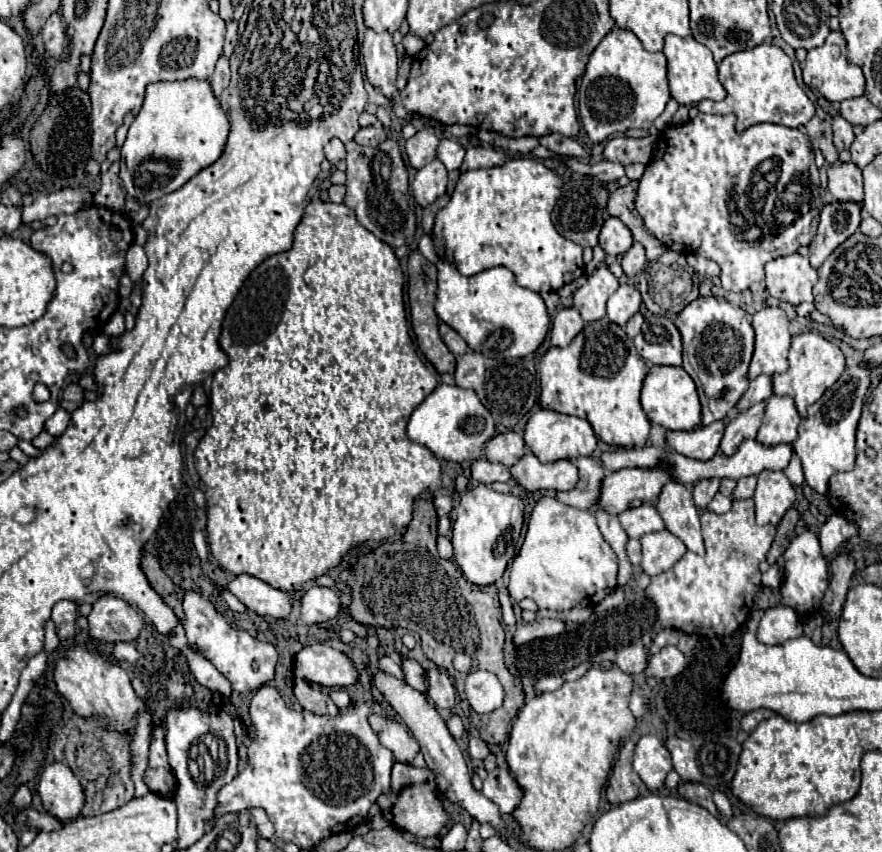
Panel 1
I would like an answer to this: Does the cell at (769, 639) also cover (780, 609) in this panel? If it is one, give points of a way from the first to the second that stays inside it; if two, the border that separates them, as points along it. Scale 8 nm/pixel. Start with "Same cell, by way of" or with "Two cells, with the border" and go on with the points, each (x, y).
Same cell, by way of (774, 632)

